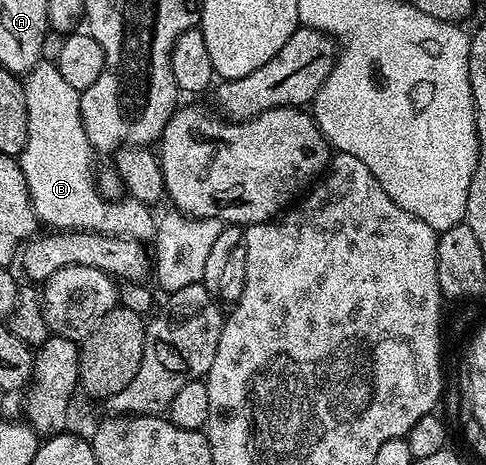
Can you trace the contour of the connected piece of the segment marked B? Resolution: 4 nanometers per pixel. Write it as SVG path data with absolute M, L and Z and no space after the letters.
M41 61L34 70L29 71L23 80L26 93L26 113L28 114L28 136L26 149L18 157L22 173L26 177L28 195L32 199L32 207L36 210L37 220L41 224L49 223L49 228L66 231L100 231L103 235L123 235L125 239L148 241L155 236L157 216L153 208L144 203L134 201L131 197L105 197L98 186L97 172L92 172L94 152L90 145L90 137L86 137L86 129L82 125L82 109L80 108L80 92L58 73L55 62Z

